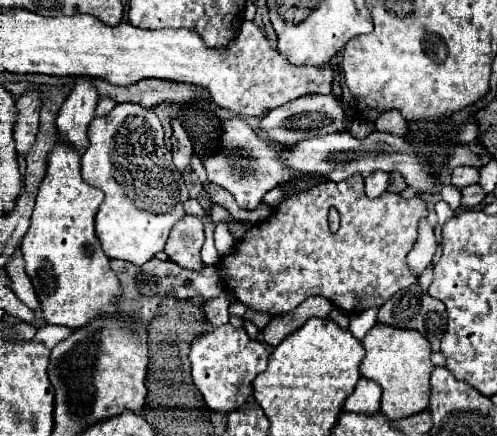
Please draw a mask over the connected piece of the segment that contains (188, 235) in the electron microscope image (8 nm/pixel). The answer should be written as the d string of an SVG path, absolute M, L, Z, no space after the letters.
M185 215L181 221L175 223L175 229L171 229L165 253L179 267L189 271L199 271L205 266L200 254L204 241L203 219L195 215Z

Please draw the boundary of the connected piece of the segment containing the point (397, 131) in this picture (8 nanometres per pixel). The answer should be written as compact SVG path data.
M395 109L381 113L375 119L375 127L377 127L377 131L385 131L385 133L393 133L393 135L405 135L405 131L407 131L405 129L407 123L405 123L403 115Z

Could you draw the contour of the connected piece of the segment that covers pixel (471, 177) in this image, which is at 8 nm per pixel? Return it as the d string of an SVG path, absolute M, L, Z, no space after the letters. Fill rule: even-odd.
M455 167L451 181L459 189L463 189L467 185L475 185L475 183L479 183L479 169L475 169L475 167Z

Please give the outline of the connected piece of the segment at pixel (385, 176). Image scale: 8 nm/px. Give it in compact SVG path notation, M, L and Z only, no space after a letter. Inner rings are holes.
M375 171L365 179L365 193L367 197L379 197L381 193L387 191L387 185L389 185L389 173Z

